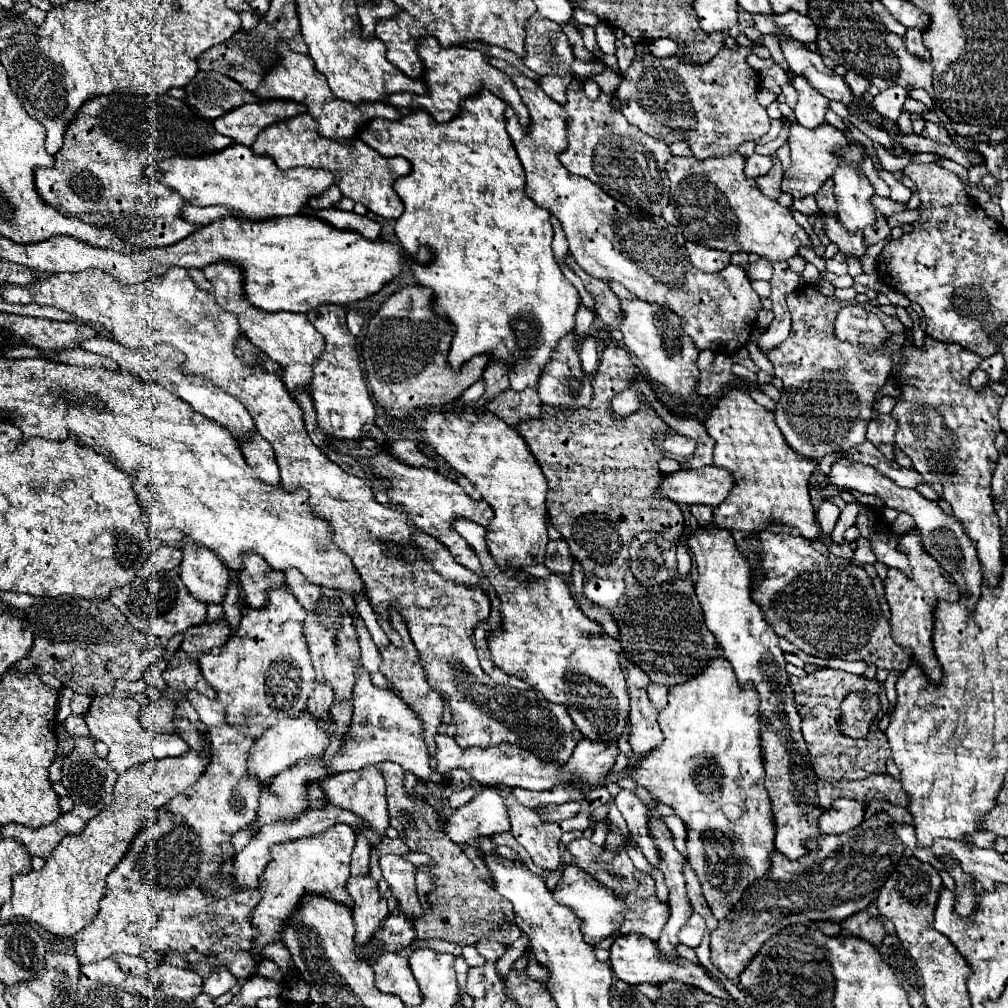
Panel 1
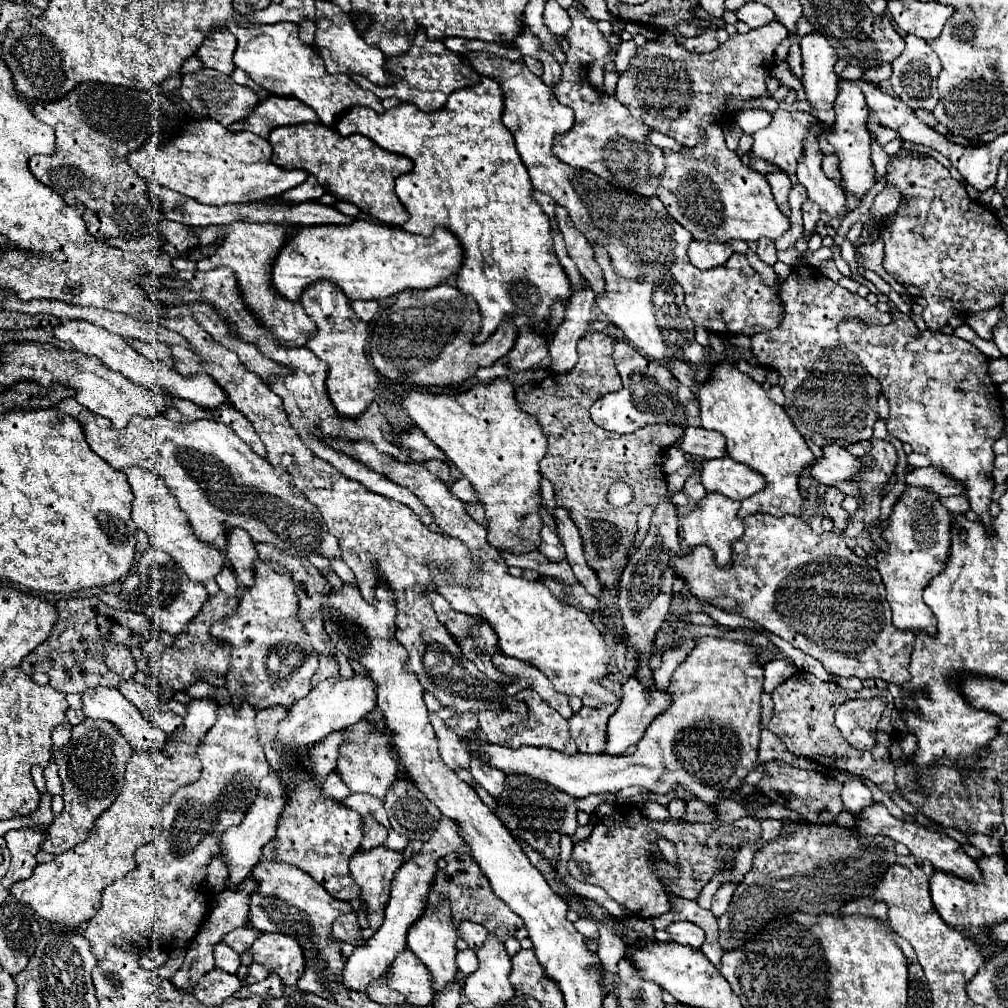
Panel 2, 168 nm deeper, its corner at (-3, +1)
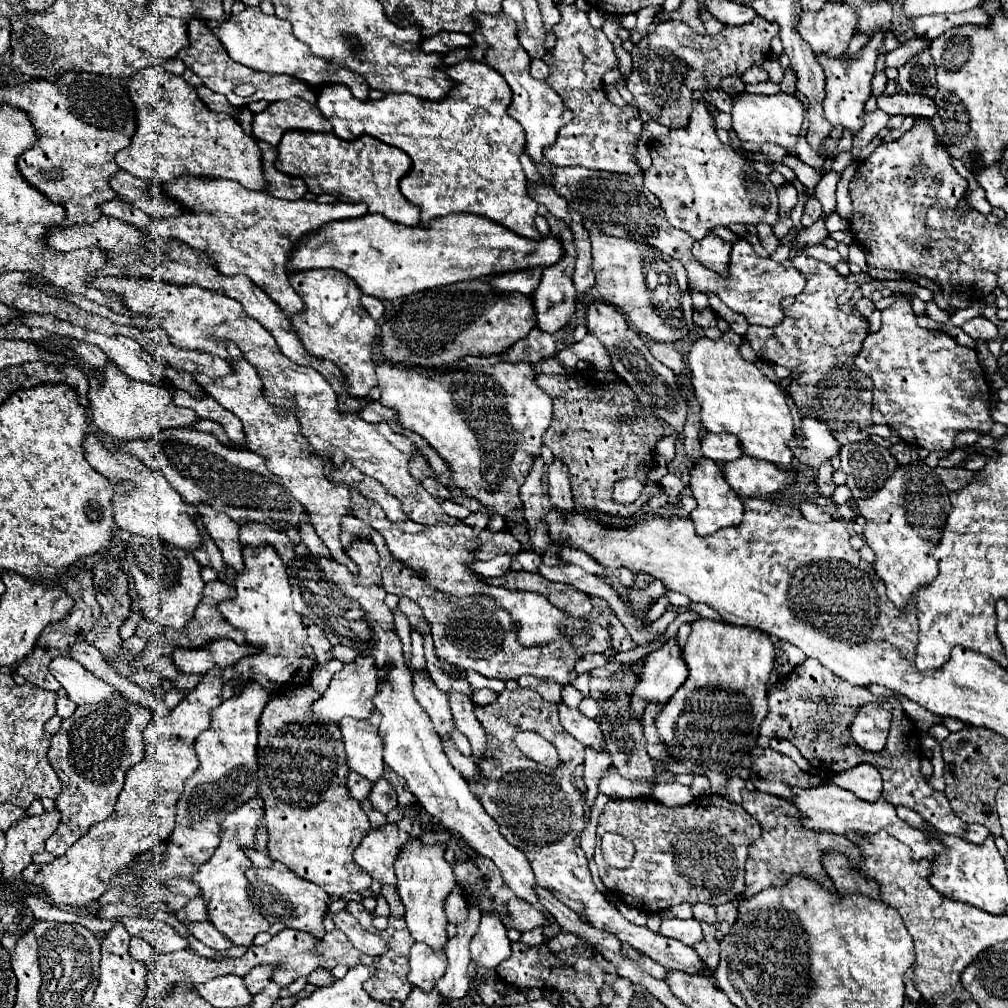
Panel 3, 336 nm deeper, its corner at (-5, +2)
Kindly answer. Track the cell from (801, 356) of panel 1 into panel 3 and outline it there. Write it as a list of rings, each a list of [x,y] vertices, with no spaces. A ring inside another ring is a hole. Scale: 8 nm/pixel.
[[[802,253],[790,261],[806,277],[804,291],[796,295],[790,307],[784,309],[782,325],[772,329],[750,325],[744,339],[762,361],[798,371],[798,377],[794,377],[788,385],[788,393],[794,399],[800,415],[806,417],[810,411],[814,411],[816,417],[822,423],[828,423],[832,431],[866,431],[874,425],[872,379],[856,371],[854,357],[868,335],[868,319],[840,311],[838,297],[846,291],[846,281],[834,267]]]

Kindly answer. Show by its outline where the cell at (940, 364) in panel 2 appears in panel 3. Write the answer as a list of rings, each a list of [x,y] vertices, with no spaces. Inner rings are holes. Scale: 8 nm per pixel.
[[[902,295],[892,307],[882,311],[882,327],[876,333],[866,335],[860,355],[854,359],[856,367],[870,375],[874,381],[874,407],[886,417],[886,423],[894,433],[900,435],[906,443],[926,449],[928,453],[952,453],[956,435],[964,431],[976,431],[980,435],[988,435],[992,425],[996,423],[990,415],[992,389],[988,385],[986,371],[978,363],[976,349],[962,347],[948,333],[938,333],[930,329],[918,327],[914,319],[914,311],[910,305],[910,297]]]

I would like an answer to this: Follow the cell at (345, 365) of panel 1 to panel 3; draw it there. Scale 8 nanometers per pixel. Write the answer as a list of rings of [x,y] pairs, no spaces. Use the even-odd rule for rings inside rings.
[[[334,269],[300,271],[300,273],[290,275],[290,283],[292,283],[292,287],[296,289],[296,293],[302,297],[302,301],[306,305],[304,313],[292,317],[290,321],[292,321],[292,327],[296,329],[300,341],[308,349],[308,353],[312,353],[318,359],[328,359],[328,361],[338,365],[338,369],[346,377],[348,395],[352,395],[352,397],[368,397],[368,393],[376,387],[376,365],[372,361],[372,341],[376,337],[376,321],[360,305],[362,293],[356,287],[356,283],[352,283],[352,279],[348,275],[344,275],[342,271],[334,271]]]

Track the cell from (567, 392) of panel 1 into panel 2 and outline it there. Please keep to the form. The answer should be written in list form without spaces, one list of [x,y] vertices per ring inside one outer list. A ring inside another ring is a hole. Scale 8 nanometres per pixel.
[[[584,282],[582,290],[574,292],[570,296],[570,302],[566,308],[566,318],[558,326],[558,330],[554,332],[554,338],[550,342],[548,372],[566,374],[576,366],[576,360],[578,360],[576,344],[590,328],[590,314],[594,308],[594,300],[596,300],[596,296],[588,282]]]

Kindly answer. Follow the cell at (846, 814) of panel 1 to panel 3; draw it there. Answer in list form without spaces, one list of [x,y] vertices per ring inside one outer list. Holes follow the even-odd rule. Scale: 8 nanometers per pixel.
[[[868,763],[856,765],[854,769],[848,769],[842,773],[832,773],[830,781],[852,791],[856,797],[860,797],[868,803],[880,799],[880,795],[882,795],[882,777],[876,771],[876,767],[868,765]]]

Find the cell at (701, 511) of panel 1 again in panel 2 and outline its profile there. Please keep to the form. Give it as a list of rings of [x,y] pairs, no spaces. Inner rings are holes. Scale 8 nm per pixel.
[[[694,464],[694,472],[688,476],[688,480],[686,480],[686,484],[684,484],[684,494],[690,498],[690,500],[694,500],[694,502],[698,502],[700,498],[704,498],[704,494],[706,494],[706,490],[704,490],[704,486],[702,486],[702,482],[700,482],[700,464]]]

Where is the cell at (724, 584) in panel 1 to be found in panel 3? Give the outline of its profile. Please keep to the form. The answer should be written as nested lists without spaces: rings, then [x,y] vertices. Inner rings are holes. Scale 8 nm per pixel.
[[[702,459],[690,469],[690,489],[698,503],[698,507],[690,513],[690,519],[700,535],[710,535],[722,527],[736,527],[742,521],[744,505],[742,499],[732,491],[732,487],[724,481],[724,475],[720,471],[720,465],[716,465],[712,459]]]

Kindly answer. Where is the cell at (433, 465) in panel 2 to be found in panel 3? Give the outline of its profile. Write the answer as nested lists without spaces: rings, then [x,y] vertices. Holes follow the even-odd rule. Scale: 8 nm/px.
[[[425,478],[422,481],[422,486],[436,498],[452,499],[449,489],[444,487],[437,479]]]

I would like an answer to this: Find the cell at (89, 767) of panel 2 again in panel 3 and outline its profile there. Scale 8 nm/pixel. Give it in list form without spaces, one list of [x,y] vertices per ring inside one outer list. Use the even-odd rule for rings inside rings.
[[[124,697],[90,707],[78,707],[72,717],[62,721],[60,731],[52,737],[52,745],[48,749],[48,761],[62,783],[62,793],[56,799],[62,819],[58,831],[46,841],[48,853],[56,857],[64,855],[68,847],[84,837],[94,823],[112,815],[126,771],[144,757],[142,731],[148,723],[150,711],[126,701]]]

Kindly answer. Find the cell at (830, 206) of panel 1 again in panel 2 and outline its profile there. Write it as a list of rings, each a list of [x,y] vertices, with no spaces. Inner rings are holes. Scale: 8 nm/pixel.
[[[828,154],[828,156],[824,156],[824,162],[822,162],[822,168],[824,168],[824,174],[830,178],[830,180],[834,180],[836,184],[840,182],[840,172],[838,172],[838,156],[836,154]]]

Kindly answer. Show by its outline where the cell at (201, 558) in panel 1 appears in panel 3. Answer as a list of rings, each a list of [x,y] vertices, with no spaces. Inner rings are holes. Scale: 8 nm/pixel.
[[[88,435],[84,441],[86,461],[96,469],[102,471],[108,479],[116,481],[116,473],[120,473],[120,481],[128,479],[136,485],[136,489],[130,495],[114,497],[114,519],[120,529],[130,531],[132,535],[144,535],[144,537],[162,537],[166,543],[172,543],[176,549],[184,553],[194,553],[202,549],[202,537],[194,523],[194,519],[188,515],[188,507],[182,501],[180,493],[164,479],[162,473],[152,471],[148,465],[140,463],[136,457],[130,457],[126,453],[114,453],[102,447],[102,443],[96,439],[96,435]]]

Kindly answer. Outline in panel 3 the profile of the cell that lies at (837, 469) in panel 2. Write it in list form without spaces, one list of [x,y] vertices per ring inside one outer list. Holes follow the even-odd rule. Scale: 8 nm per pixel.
[[[814,413],[802,419],[800,431],[802,431],[802,435],[796,435],[788,443],[794,457],[800,463],[818,469],[820,465],[832,461],[832,457],[836,457],[840,453],[840,443],[834,439],[828,425],[818,421]]]

